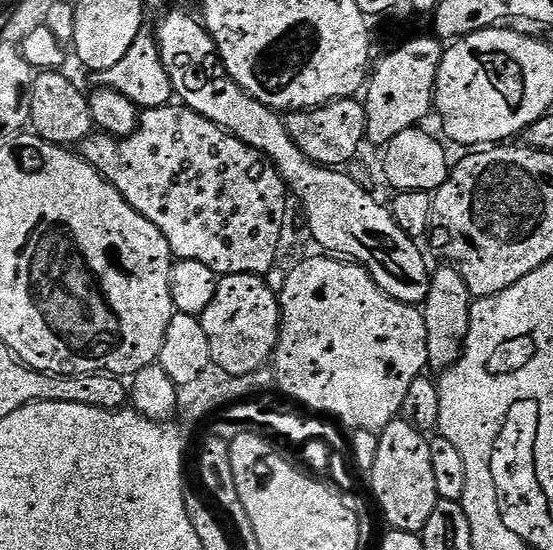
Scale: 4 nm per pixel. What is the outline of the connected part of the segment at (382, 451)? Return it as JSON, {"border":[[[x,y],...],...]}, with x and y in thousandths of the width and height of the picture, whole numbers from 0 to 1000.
{"border":[[[729,760],[707,765],[685,787],[676,847],[665,860],[673,895],[711,964],[754,971],[765,965],[794,905],[779,849],[772,795]]]}

